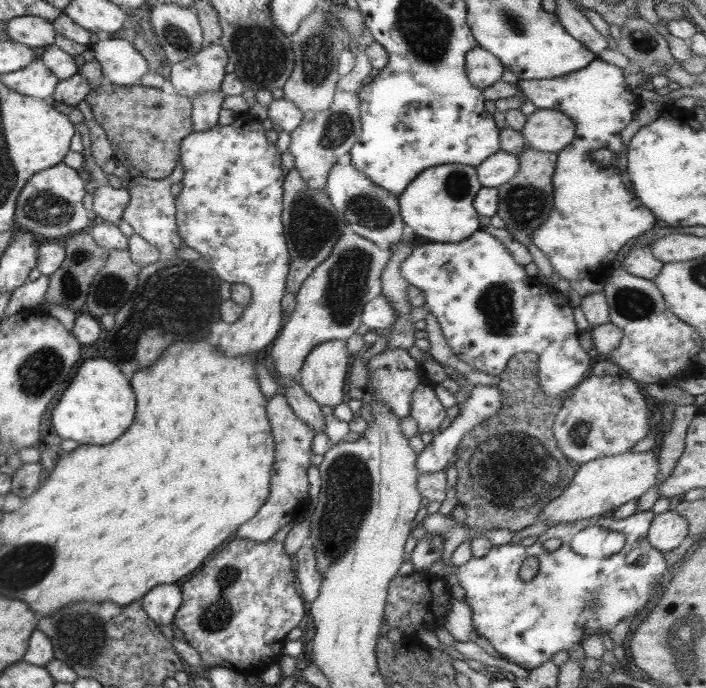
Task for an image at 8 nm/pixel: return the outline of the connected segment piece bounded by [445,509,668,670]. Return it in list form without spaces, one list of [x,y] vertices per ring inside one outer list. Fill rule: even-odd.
[[[650,509],[621,519],[592,517],[557,524],[540,533],[532,546],[508,543],[493,547],[486,556],[472,558],[455,568],[445,580],[449,588],[458,584],[464,588],[475,631],[511,663],[532,670],[552,660],[556,652],[568,651],[590,636],[602,637],[623,618],[636,617],[646,610],[653,586],[668,570],[662,553],[647,539],[654,515]],[[589,526],[603,526],[624,534],[624,550],[604,556],[604,548],[600,546],[602,552],[598,556],[576,554],[570,548],[570,540]],[[550,538],[562,540],[560,548],[554,552],[546,552],[543,548]],[[529,557],[539,560],[539,571],[531,581],[524,582],[518,572]]]

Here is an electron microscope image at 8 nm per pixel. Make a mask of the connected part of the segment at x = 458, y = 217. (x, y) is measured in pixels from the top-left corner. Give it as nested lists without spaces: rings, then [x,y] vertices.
[[[446,163],[423,170],[399,194],[399,209],[409,234],[431,242],[453,243],[468,238],[482,228],[473,200],[482,188],[475,166]]]

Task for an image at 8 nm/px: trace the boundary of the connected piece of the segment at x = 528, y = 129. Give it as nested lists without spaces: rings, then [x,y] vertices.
[[[536,109],[532,114],[527,115],[527,121],[521,133],[530,149],[559,153],[574,140],[575,124],[559,110]]]

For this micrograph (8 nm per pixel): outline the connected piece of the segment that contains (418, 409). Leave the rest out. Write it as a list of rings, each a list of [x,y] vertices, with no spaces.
[[[426,379],[420,382],[412,395],[410,416],[418,422],[418,432],[433,432],[446,418],[446,409]]]

